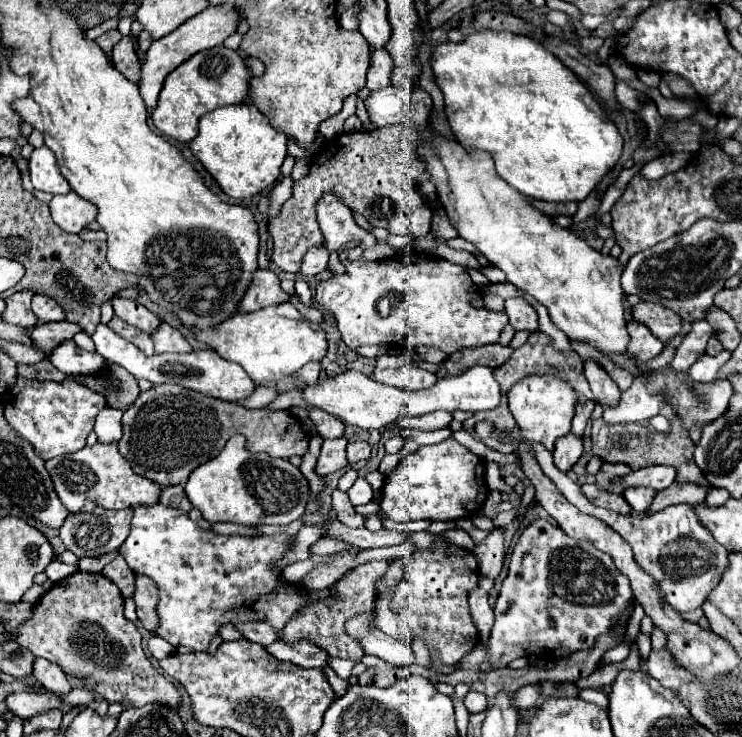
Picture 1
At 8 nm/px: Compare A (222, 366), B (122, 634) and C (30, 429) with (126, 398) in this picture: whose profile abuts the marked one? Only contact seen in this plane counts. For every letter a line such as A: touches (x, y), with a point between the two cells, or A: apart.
A: touches (125, 369)
B: apart
C: touches (91, 388)

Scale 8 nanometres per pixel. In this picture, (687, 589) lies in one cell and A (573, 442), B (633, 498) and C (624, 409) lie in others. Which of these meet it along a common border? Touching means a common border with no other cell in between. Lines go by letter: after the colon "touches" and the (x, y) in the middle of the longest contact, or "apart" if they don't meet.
A: touches (554, 464)
B: touches (639, 513)
C: apart

